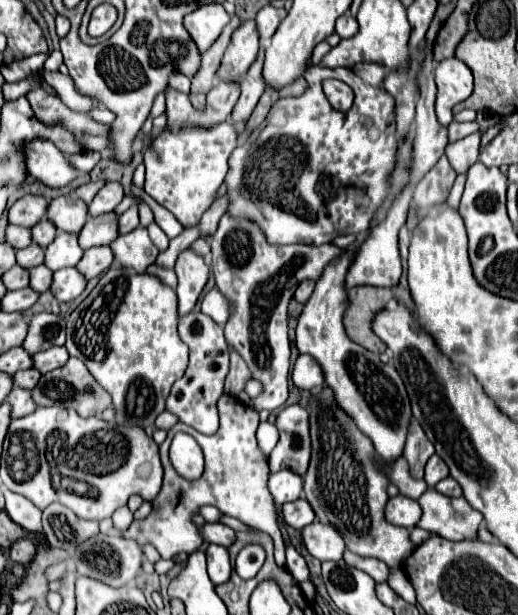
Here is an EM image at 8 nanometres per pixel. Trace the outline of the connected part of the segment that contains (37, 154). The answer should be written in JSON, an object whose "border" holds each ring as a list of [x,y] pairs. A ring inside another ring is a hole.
{"border":[[[33,140],[25,146],[27,172],[49,188],[67,186],[77,178],[77,170],[67,162],[65,154],[47,140]]]}

